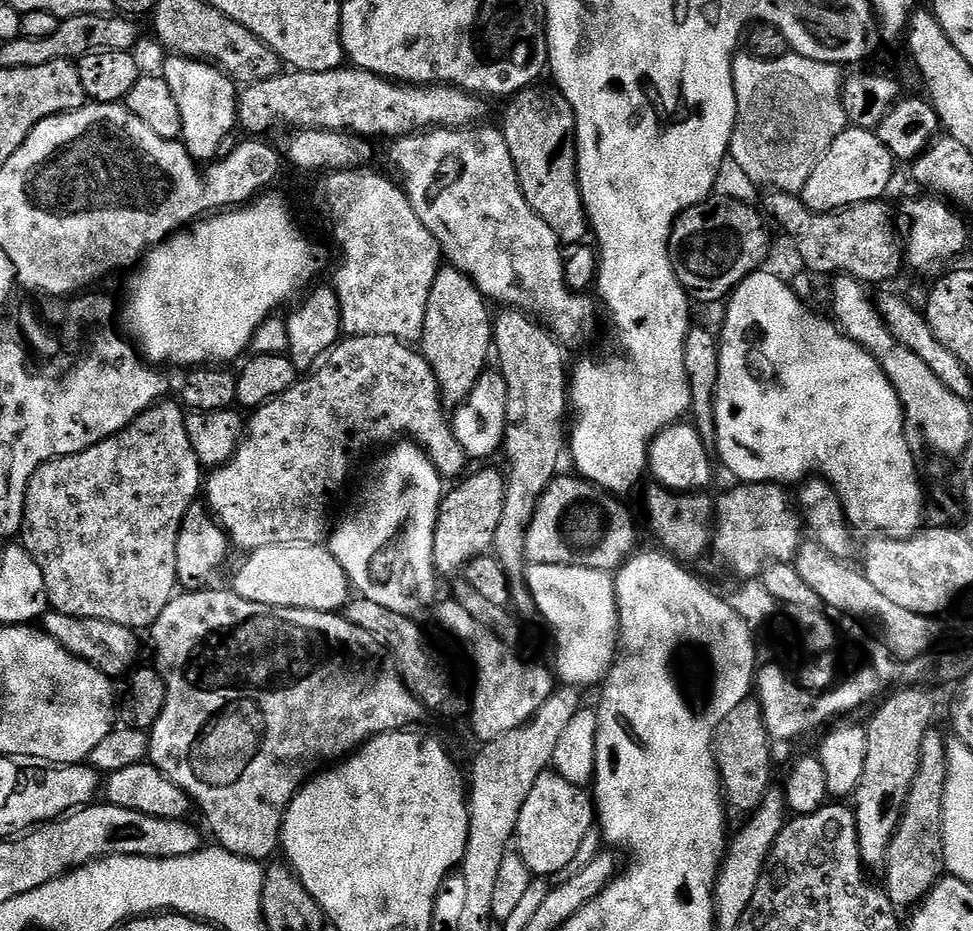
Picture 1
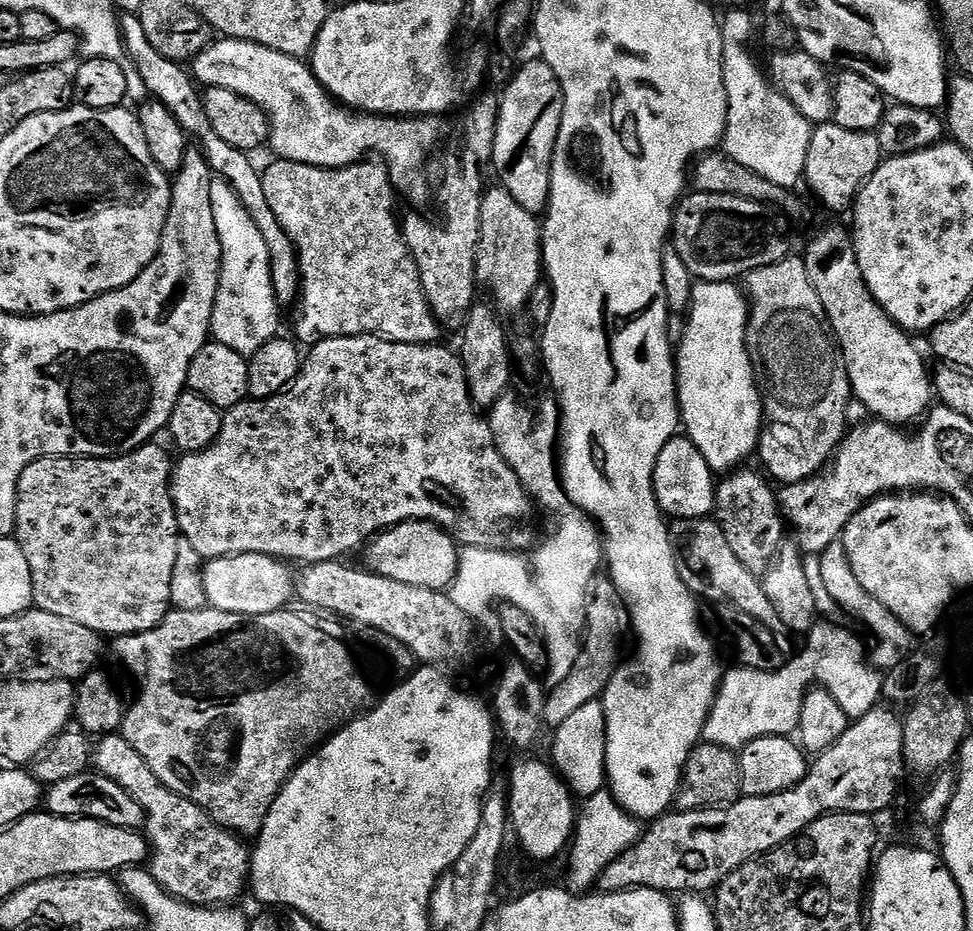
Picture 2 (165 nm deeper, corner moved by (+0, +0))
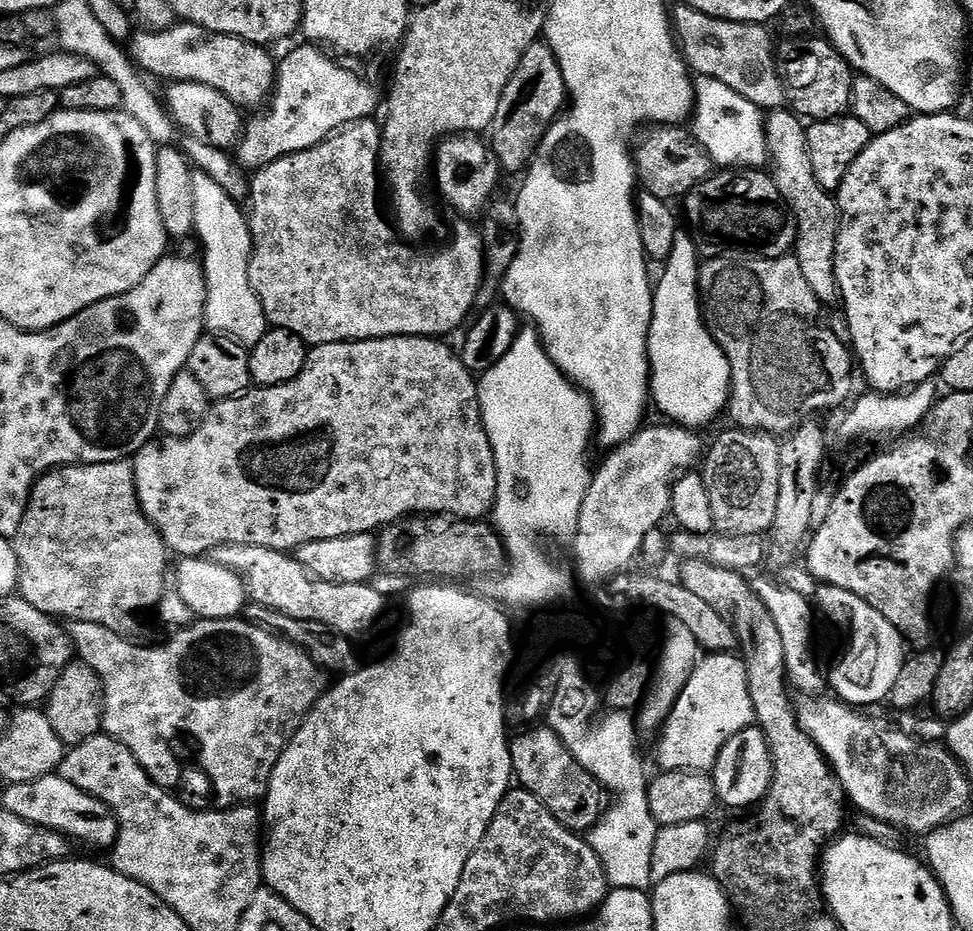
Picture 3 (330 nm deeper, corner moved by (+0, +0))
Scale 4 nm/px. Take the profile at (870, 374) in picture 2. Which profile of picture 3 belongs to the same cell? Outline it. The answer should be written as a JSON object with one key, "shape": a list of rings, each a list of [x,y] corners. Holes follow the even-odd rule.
{"shape":[[[776,110],[767,117],[768,154],[770,175],[778,186],[788,208],[796,215],[796,247],[794,255],[802,266],[810,290],[821,305],[837,303],[836,243],[840,229],[840,206],[837,197],[818,182],[814,174],[814,161],[810,158],[810,142],[805,121],[791,110]]]}

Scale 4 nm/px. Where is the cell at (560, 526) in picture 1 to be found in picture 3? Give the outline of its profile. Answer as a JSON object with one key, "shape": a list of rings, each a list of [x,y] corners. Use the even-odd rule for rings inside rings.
{"shape":[[[391,336],[381,340],[353,340],[352,342],[338,342],[337,344],[317,344],[309,351],[306,366],[302,370],[302,374],[298,374],[298,378],[269,388],[253,387],[244,395],[236,397],[235,400],[222,400],[213,403],[209,407],[208,417],[201,422],[198,430],[194,430],[194,434],[179,438],[153,438],[141,452],[136,453],[134,457],[136,493],[138,494],[140,509],[144,512],[145,518],[160,531],[165,546],[175,555],[177,552],[177,557],[180,558],[200,558],[211,553],[213,548],[223,544],[266,546],[270,550],[291,553],[295,549],[306,546],[306,542],[322,542],[326,538],[346,538],[350,534],[362,534],[363,532],[375,533],[387,525],[395,524],[397,520],[411,518],[417,514],[451,516],[458,520],[484,520],[496,507],[496,459],[494,458],[494,450],[490,446],[490,438],[484,429],[484,415],[480,409],[480,389],[477,377],[464,365],[461,357],[455,351],[452,353],[444,344],[447,343],[443,339],[431,336]]]}

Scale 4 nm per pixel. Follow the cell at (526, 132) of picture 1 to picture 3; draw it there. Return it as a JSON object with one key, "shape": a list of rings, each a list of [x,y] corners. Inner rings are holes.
{"shape":[[[547,42],[532,44],[520,63],[520,69],[508,83],[503,102],[506,111],[491,133],[493,136],[490,147],[499,158],[500,167],[505,173],[523,173],[531,165],[539,153],[544,135],[565,111],[568,99],[568,87],[564,81],[562,66],[554,50]]]}

